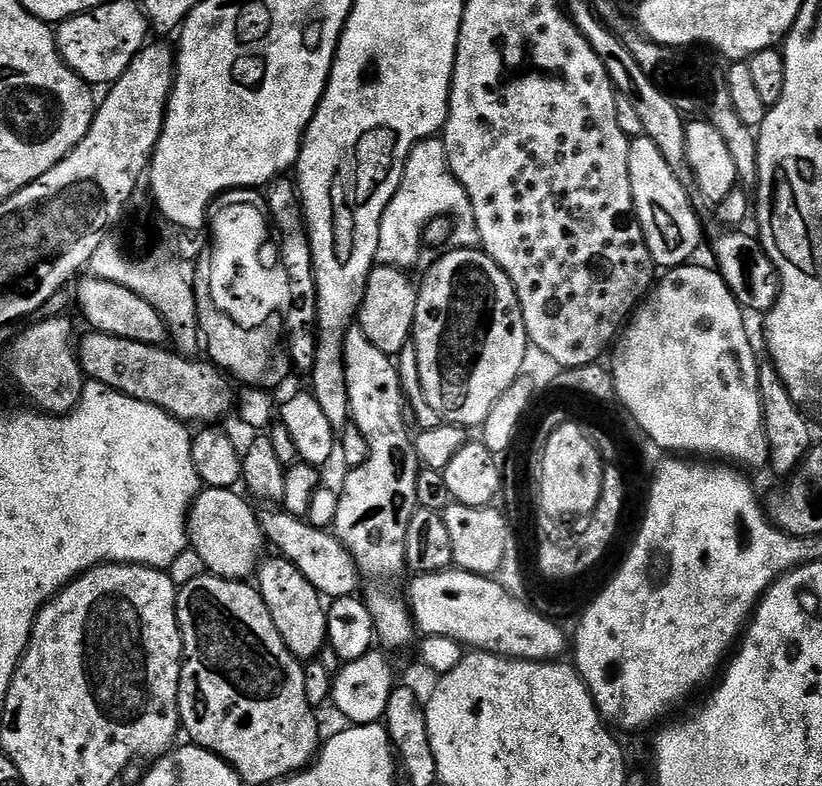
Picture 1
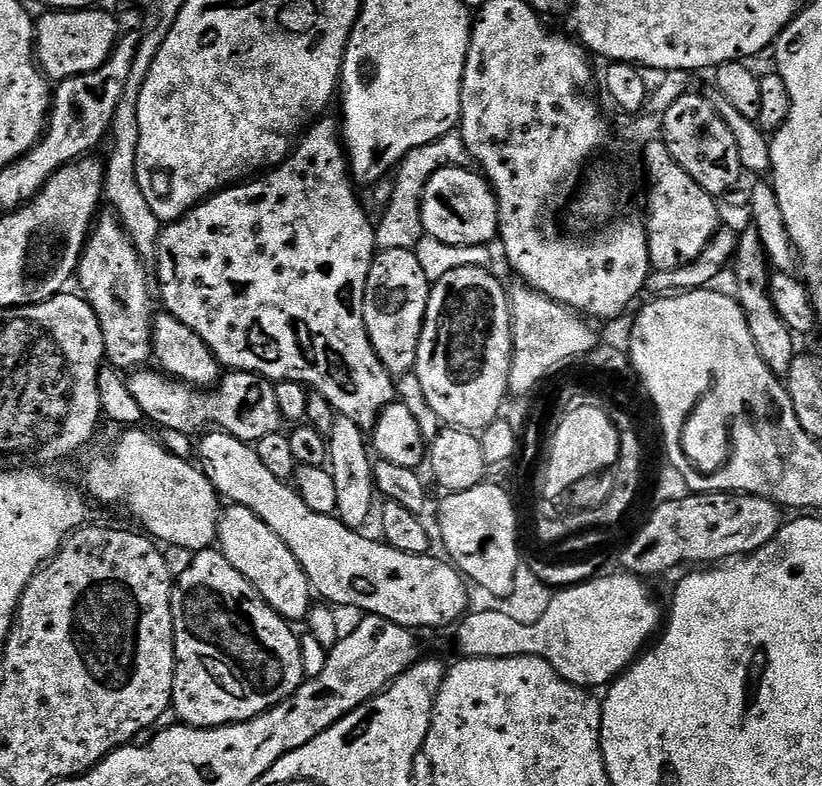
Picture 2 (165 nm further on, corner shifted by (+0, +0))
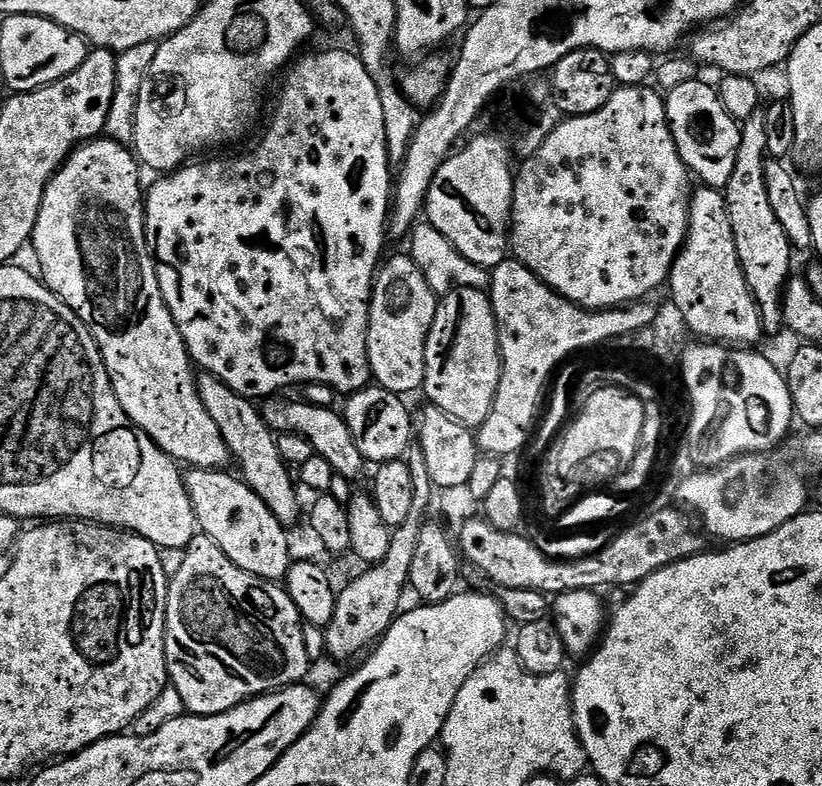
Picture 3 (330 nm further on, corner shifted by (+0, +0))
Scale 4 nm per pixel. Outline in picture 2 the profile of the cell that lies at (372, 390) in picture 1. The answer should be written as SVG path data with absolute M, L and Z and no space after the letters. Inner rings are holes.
M321 118L311 125L300 137L292 155L284 163L276 165L259 178L252 178L247 182L212 193L207 200L187 212L180 220L171 221L160 233L154 264L157 274L160 275L160 296L168 307L165 308L167 315L178 318L182 326L190 326L190 330L194 330L194 334L198 334L198 338L206 342L206 346L215 354L216 361L221 366L238 372L252 372L273 382L292 381L303 384L313 392L320 392L336 414L354 422L368 434L375 428L382 410L397 399L398 388L392 375L382 366L368 337L364 321L366 282L370 278L372 263L375 262L378 251L376 224L368 217L367 210L360 205L360 200L356 197L358 188L348 166L346 149L342 143L341 125L328 119Z

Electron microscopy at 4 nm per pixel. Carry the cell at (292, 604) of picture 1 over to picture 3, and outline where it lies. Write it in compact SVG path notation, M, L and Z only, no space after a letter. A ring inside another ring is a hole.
M197 468L189 473L185 475L185 484L199 531L210 537L234 566L263 580L283 581L294 563L294 556L288 549L285 525L262 502L262 498L254 494L243 479L234 478L227 471Z

